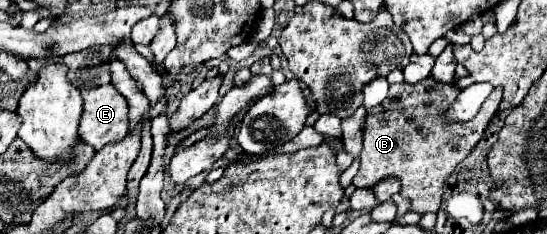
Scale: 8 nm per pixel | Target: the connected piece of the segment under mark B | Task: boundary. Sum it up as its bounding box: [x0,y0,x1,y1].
[353,77,503,213]

